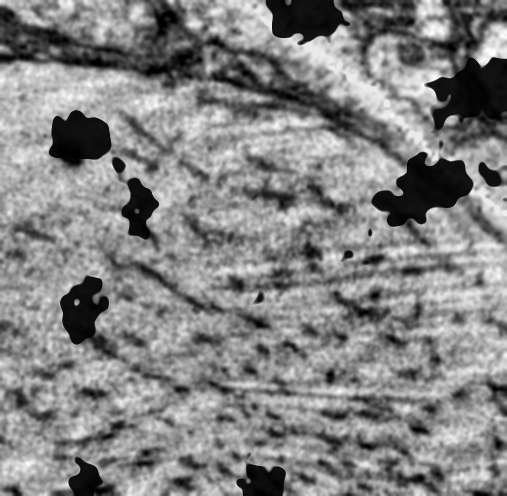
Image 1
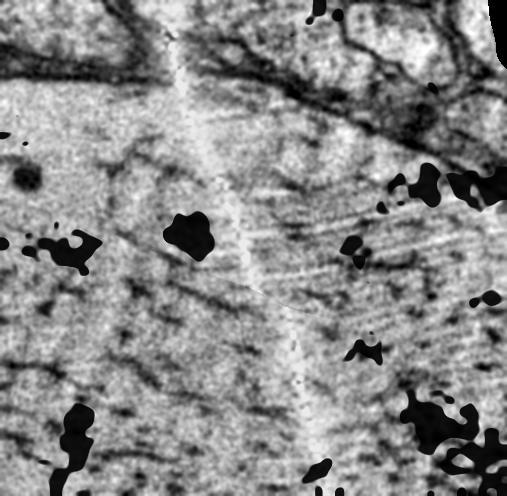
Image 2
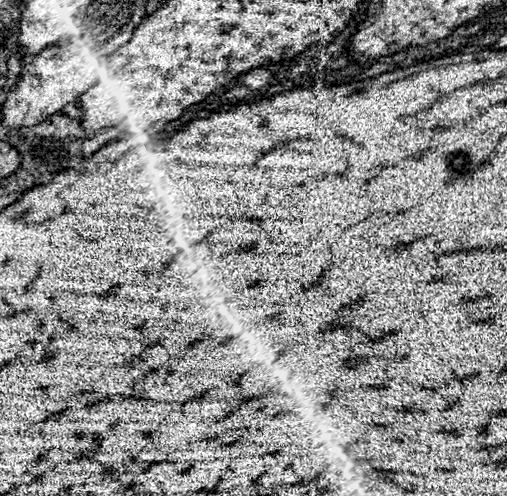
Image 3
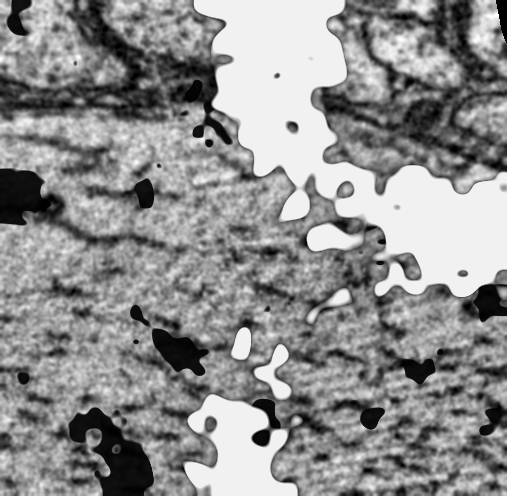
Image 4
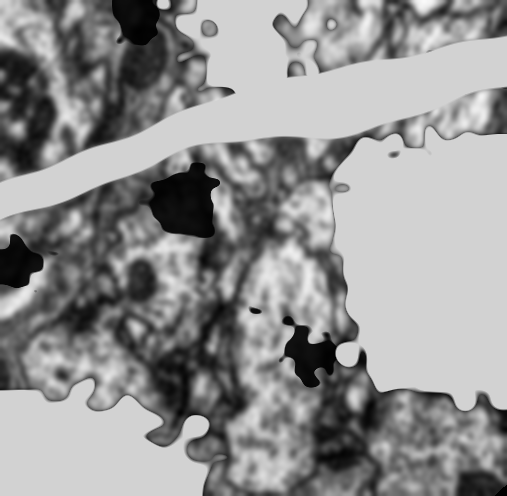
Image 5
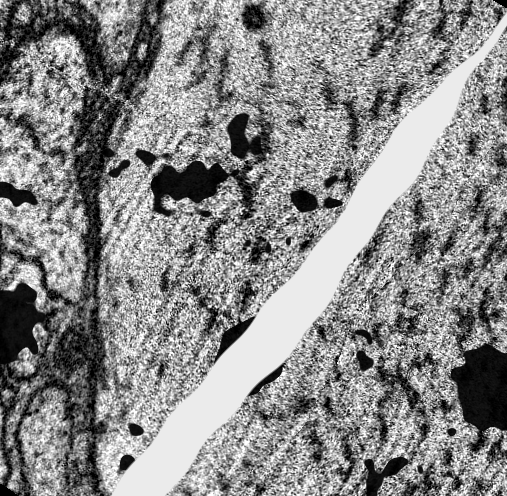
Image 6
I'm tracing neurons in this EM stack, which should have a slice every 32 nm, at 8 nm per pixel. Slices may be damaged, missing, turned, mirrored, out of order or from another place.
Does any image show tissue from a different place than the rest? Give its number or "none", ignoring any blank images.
5

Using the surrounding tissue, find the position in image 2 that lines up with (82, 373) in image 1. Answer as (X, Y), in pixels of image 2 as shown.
(109, 392)

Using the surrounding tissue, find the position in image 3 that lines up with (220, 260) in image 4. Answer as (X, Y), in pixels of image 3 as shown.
(281, 254)

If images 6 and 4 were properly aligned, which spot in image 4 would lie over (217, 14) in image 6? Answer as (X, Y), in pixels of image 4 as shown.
(66, 168)

